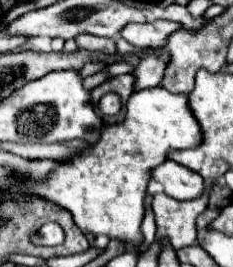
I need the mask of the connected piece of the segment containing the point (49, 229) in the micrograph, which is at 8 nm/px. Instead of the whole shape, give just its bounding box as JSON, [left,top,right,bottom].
[32,223,65,245]

